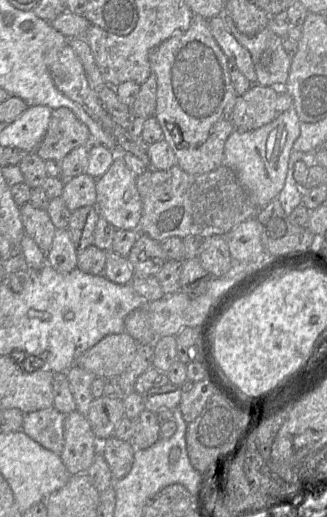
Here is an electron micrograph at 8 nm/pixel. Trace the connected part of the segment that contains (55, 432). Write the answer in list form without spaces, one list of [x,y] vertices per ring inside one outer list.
[[[54,407],[27,413],[23,418],[22,431],[42,447],[61,455],[65,416]]]

